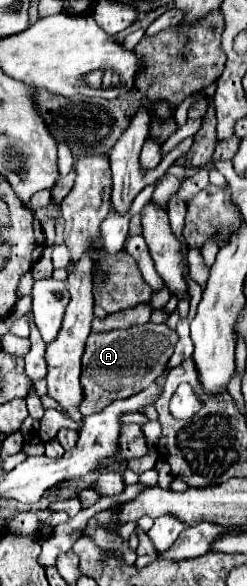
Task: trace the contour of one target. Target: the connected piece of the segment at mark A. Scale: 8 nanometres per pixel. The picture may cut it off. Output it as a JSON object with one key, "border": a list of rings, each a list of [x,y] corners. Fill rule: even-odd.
{"border":[[[148,321],[142,327],[130,327],[124,331],[108,331],[108,333],[92,333],[86,343],[86,351],[82,355],[82,385],[86,399],[82,403],[82,413],[92,415],[100,413],[110,401],[126,399],[132,393],[146,389],[166,367],[170,353],[174,353],[174,345],[178,343],[176,329],[170,329],[164,323]]]}

